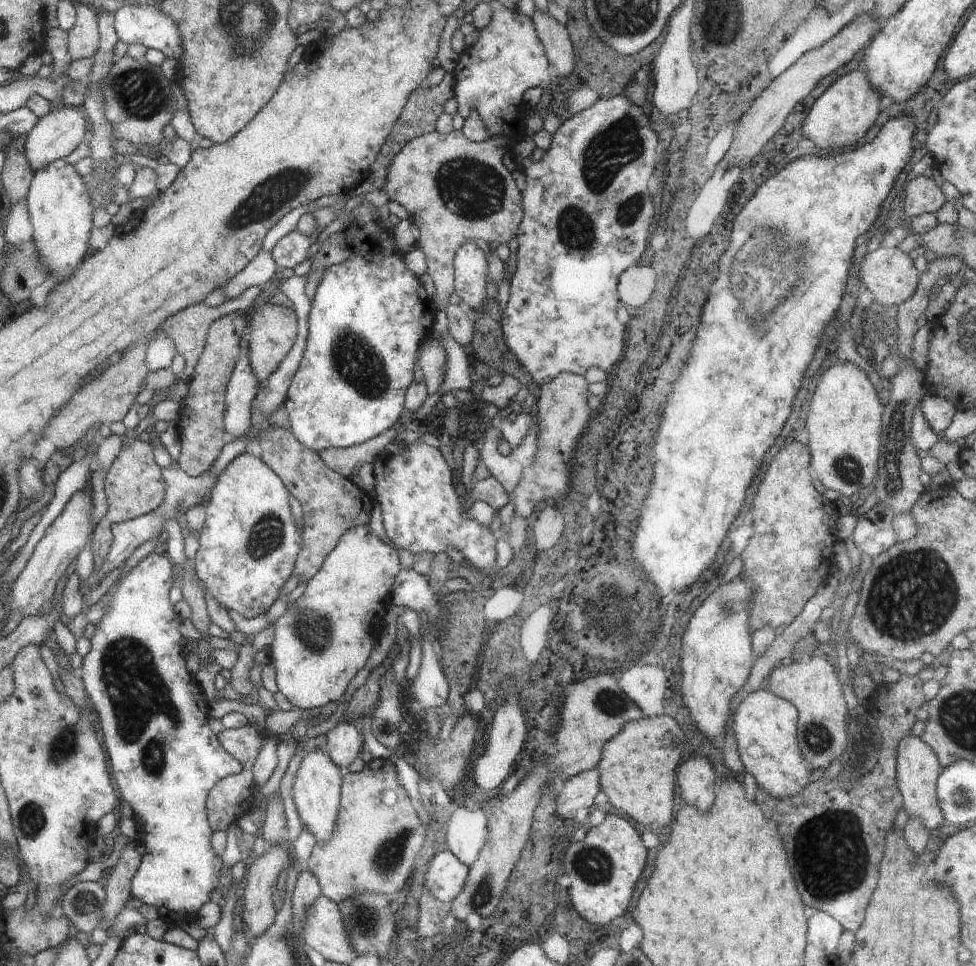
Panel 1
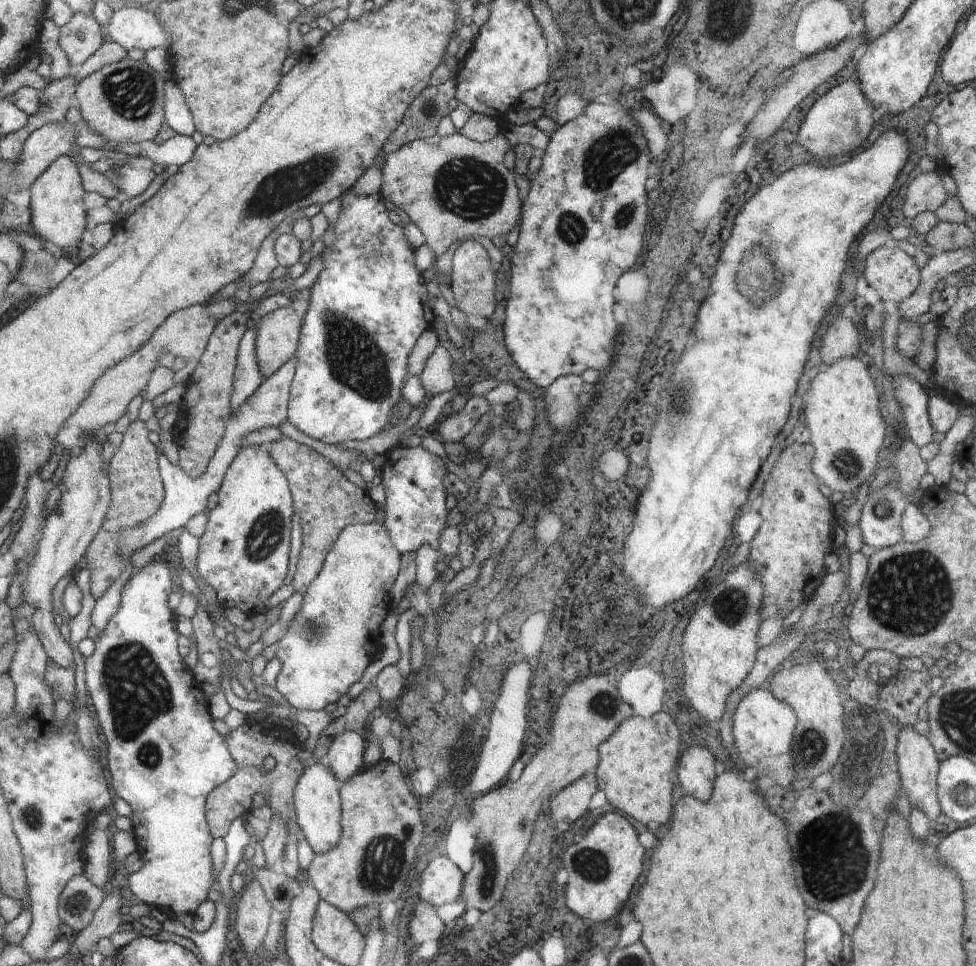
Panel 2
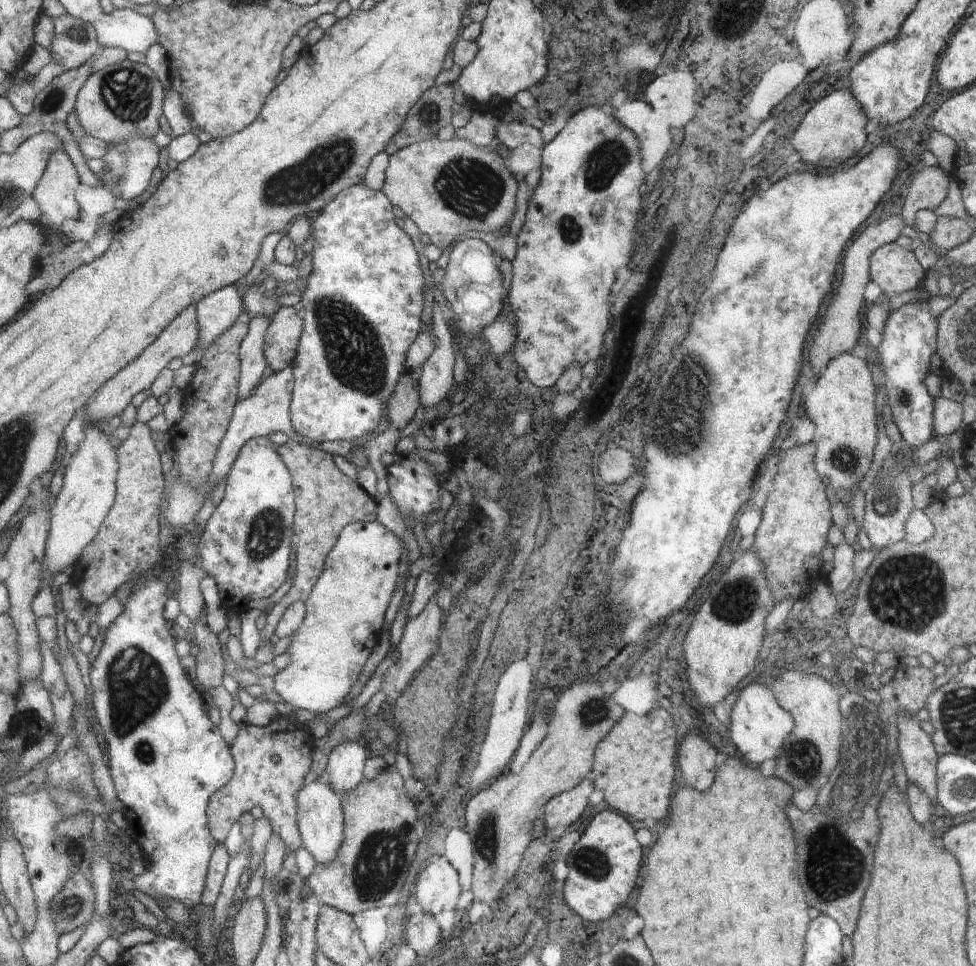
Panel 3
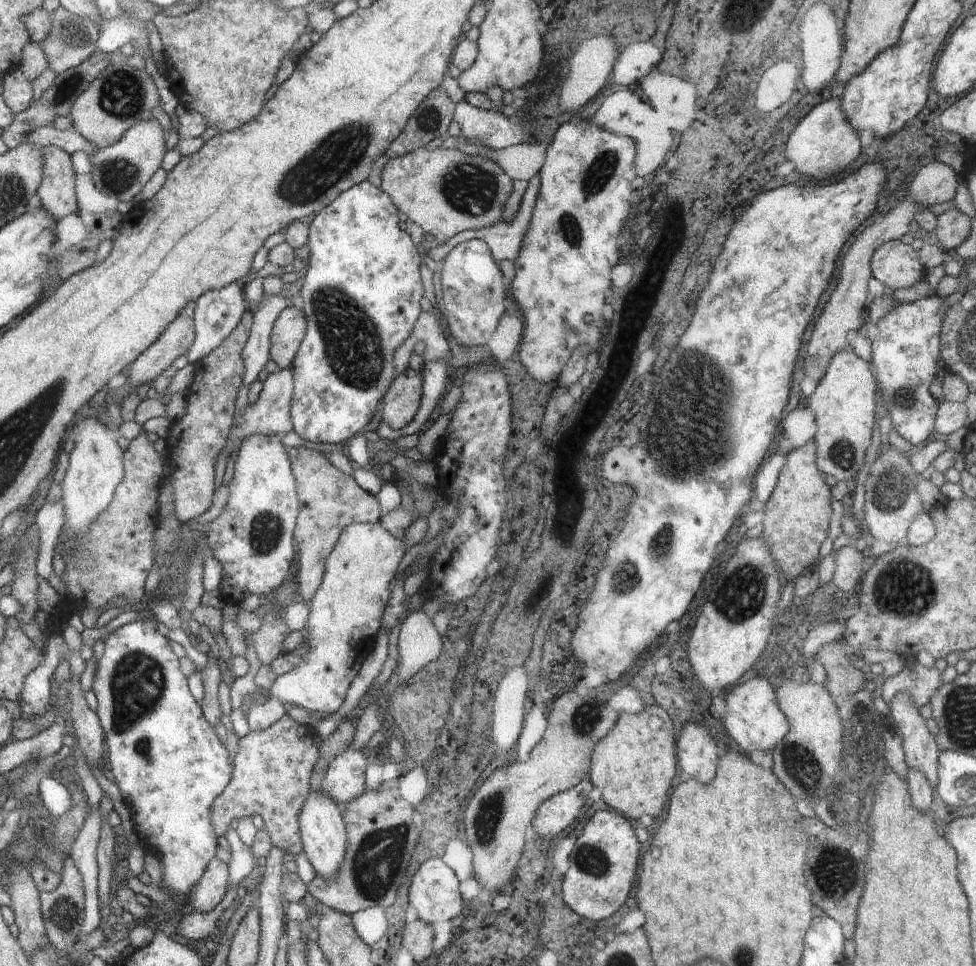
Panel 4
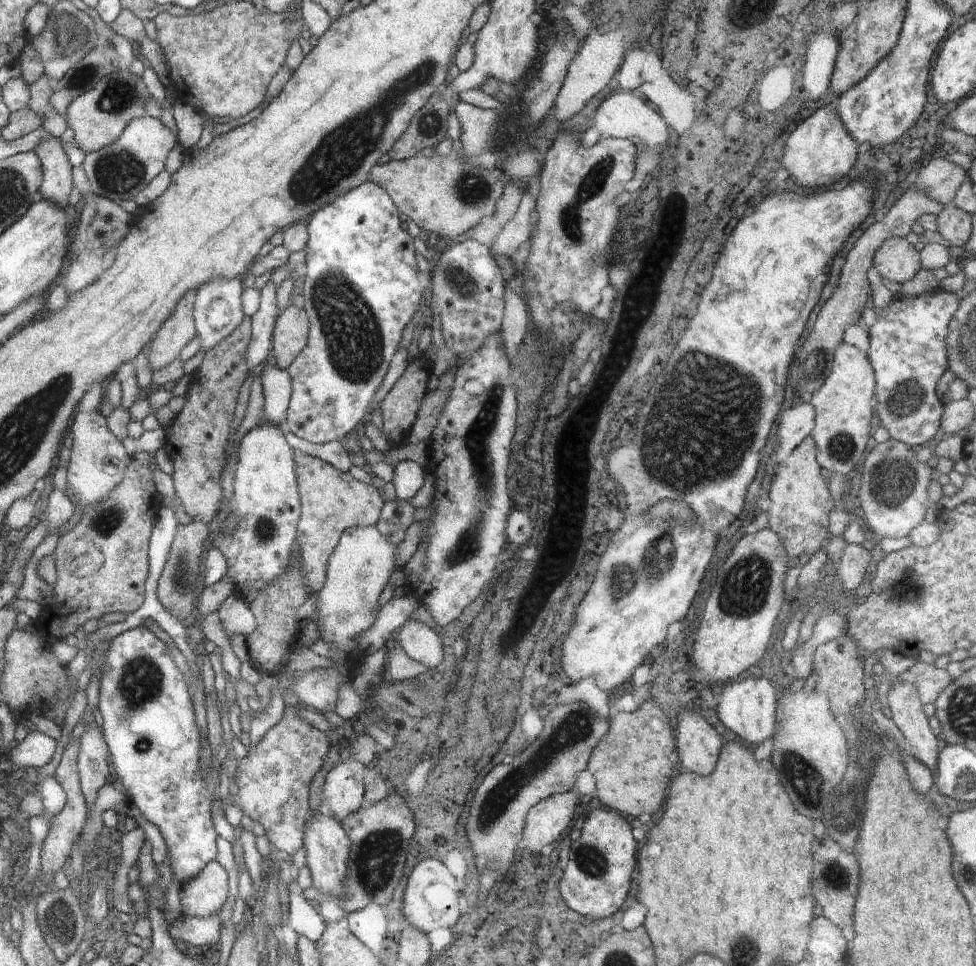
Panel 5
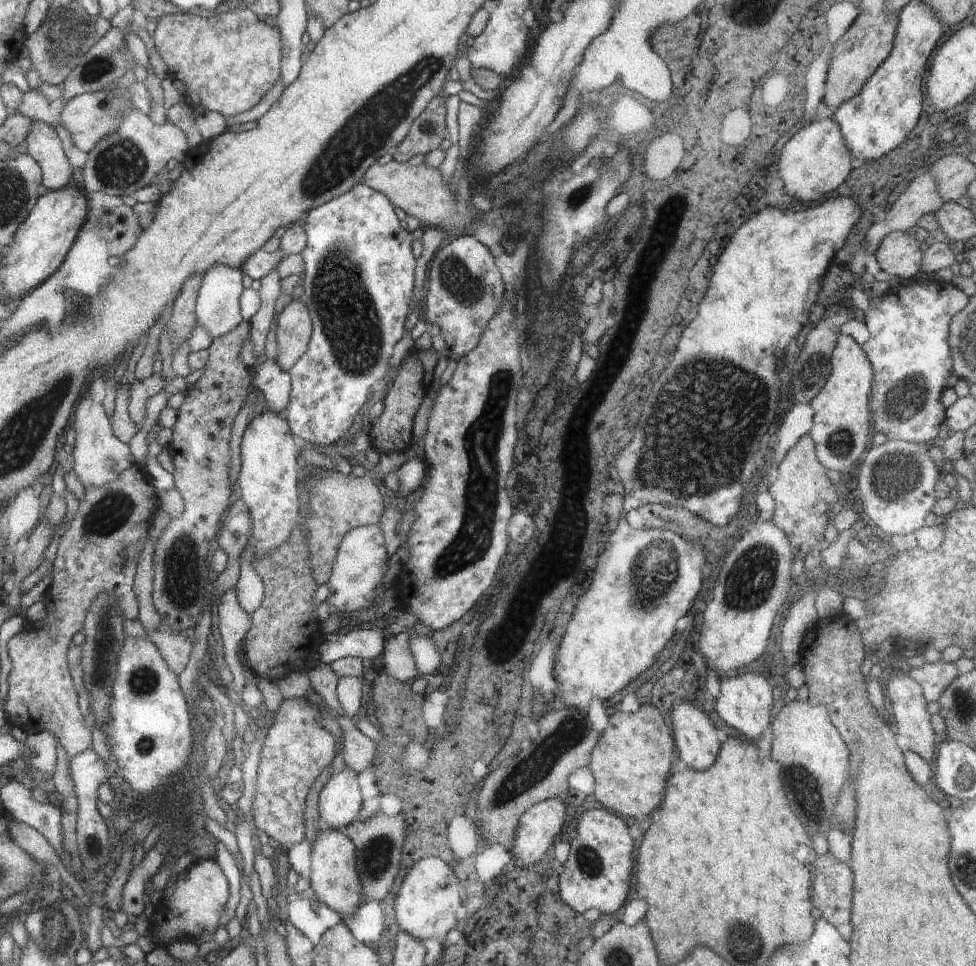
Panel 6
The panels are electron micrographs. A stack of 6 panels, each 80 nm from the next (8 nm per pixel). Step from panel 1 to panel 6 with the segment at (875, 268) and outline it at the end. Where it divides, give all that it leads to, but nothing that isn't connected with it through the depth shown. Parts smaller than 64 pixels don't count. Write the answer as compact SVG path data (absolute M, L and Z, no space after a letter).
M894 231L885 236L877 248L875 257L879 267L889 275L898 276L905 282L922 272L920 265L923 252L914 236L904 231Z

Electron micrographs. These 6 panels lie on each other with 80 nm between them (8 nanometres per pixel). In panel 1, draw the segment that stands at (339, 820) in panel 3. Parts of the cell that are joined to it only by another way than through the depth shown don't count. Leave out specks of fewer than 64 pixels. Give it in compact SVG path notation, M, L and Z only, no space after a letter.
M314 749L302 761L293 779L291 794L298 810L300 820L317 842L332 838L336 828L336 819L341 799L341 780L344 771L336 766L325 751Z

